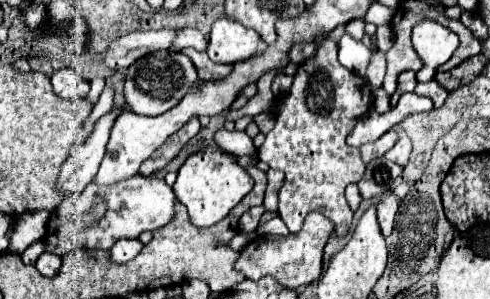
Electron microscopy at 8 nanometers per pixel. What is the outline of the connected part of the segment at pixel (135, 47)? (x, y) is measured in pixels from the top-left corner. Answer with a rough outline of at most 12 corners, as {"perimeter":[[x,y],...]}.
{"perimeter":[[176,30],[130,32],[110,42],[108,68],[170,50]]}

